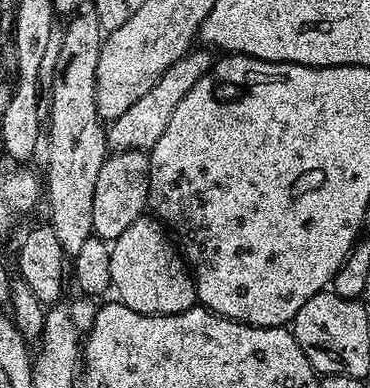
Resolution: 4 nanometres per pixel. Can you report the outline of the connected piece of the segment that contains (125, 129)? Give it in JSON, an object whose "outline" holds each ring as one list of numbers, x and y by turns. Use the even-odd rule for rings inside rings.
{"outline":[[192,50,177,62,173,62,173,66,165,70,163,77,155,83,153,90,149,90,149,94,145,94,145,98,133,102,133,106,129,106,125,114,110,121,107,128,107,147,111,152,124,152,130,148,149,150,155,145,157,138,165,134,165,126,169,126,169,118,173,118,173,110,177,110,177,102,185,98,185,94,202,76,212,71,213,56,211,60,212,53,207,52]]}

